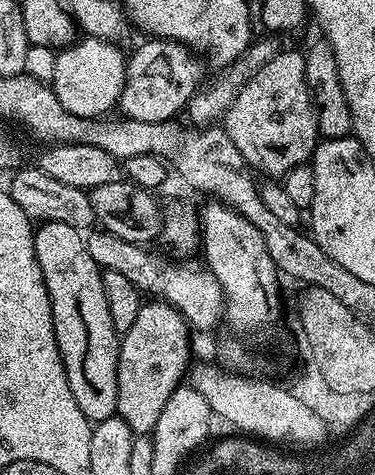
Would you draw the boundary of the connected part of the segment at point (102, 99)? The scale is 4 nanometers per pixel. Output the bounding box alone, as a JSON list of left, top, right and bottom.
[49,36,127,118]

